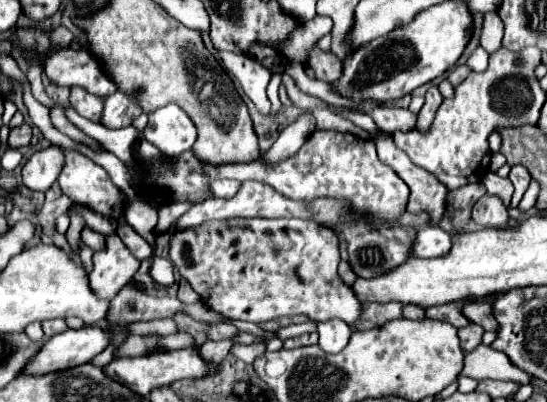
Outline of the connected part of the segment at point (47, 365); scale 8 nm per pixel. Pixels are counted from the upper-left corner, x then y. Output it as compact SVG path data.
M100 327L66 329L64 333L50 337L38 349L22 369L22 375L46 375L50 371L62 371L62 367L88 363L108 345L108 339L108 331Z

